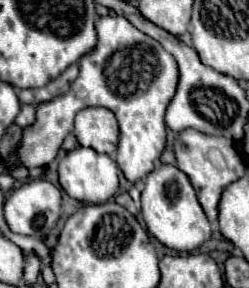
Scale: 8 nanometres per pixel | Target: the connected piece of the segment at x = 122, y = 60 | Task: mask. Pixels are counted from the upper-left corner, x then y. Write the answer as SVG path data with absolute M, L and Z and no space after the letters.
M122 16L98 18L96 32L98 44L90 54L82 56L78 64L80 74L70 84L70 90L50 102L42 102L36 112L36 124L22 132L18 164L26 168L50 164L66 134L74 130L74 116L84 106L104 106L116 114L120 124L118 166L124 176L136 184L152 172L154 162L166 146L164 112L176 94L178 64L174 56L160 46L160 42L142 34Z

